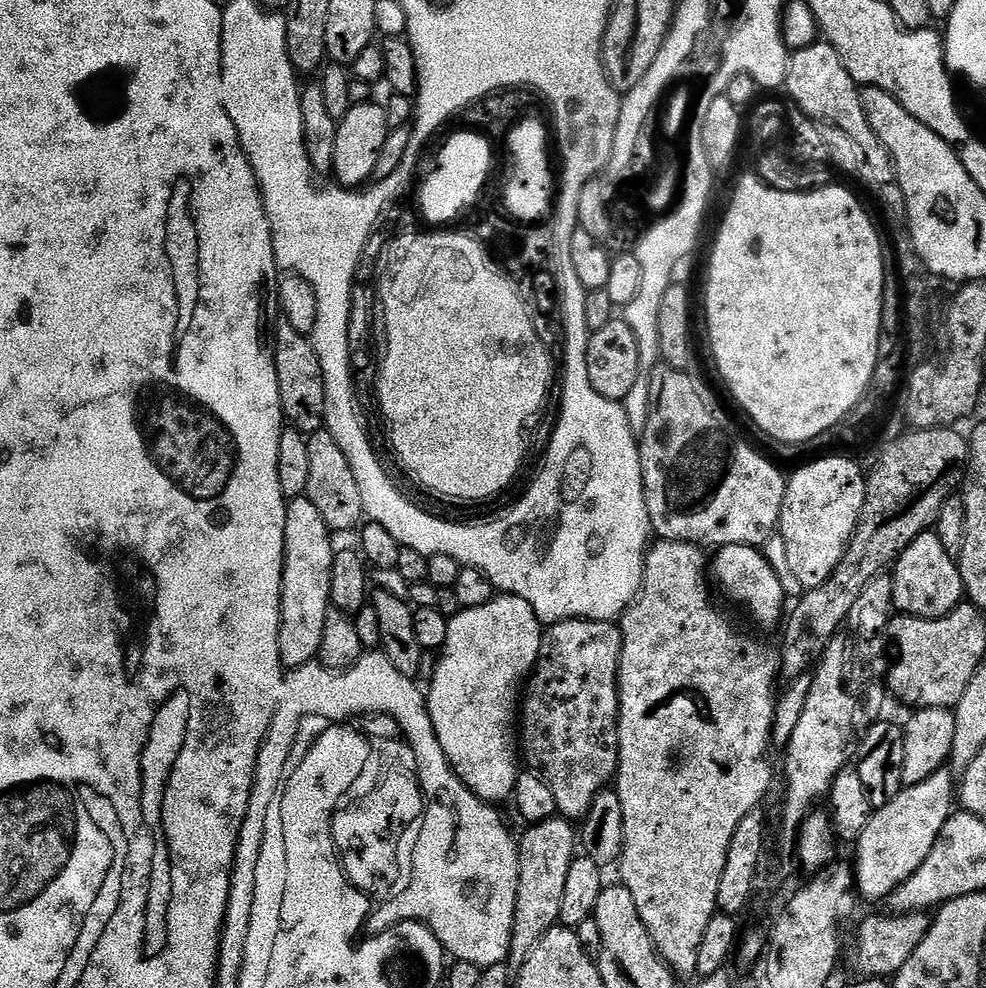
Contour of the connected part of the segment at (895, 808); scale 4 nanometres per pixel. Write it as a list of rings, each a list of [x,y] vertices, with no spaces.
[[[945,766],[939,768],[933,776],[926,778],[922,782],[901,787],[900,791],[889,799],[886,806],[873,811],[866,830],[862,830],[859,840],[855,841],[854,844],[854,848],[856,848],[854,884],[863,899],[865,896],[868,900],[883,901],[895,888],[902,886],[926,862],[926,858],[934,850],[934,846],[946,826],[948,817],[953,815],[954,812],[954,807],[952,808],[954,784],[952,788],[951,771],[953,772],[951,767]]]

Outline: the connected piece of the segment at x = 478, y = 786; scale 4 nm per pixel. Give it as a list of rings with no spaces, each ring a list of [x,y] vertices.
[[[507,594],[497,595],[486,602],[486,606],[466,608],[457,613],[448,621],[445,644],[438,656],[440,661],[436,664],[436,673],[432,676],[432,689],[426,692],[428,716],[456,777],[485,802],[504,800],[507,796],[509,799],[518,787],[518,740],[512,737],[512,723],[518,720],[522,685],[531,677],[536,659],[540,657],[542,621],[521,596]]]

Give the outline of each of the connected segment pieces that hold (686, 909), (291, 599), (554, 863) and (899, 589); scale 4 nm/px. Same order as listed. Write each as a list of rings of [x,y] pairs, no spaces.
[[[660,540],[653,543],[650,548],[650,555],[646,560],[646,575],[644,577],[644,586],[640,590],[640,595],[635,601],[628,605],[628,609],[623,616],[619,617],[618,627],[620,633],[624,636],[624,649],[620,655],[620,765],[616,767],[616,778],[614,781],[614,789],[616,788],[616,796],[618,807],[624,814],[624,850],[622,853],[623,863],[619,865],[620,876],[623,887],[629,888],[632,895],[636,898],[636,904],[640,907],[640,917],[642,922],[648,927],[650,938],[656,947],[656,953],[661,960],[670,968],[674,964],[680,964],[680,960],[692,960],[692,964],[699,968],[700,966],[700,947],[702,946],[702,938],[706,934],[706,926],[710,926],[712,917],[717,915],[718,909],[718,886],[722,883],[722,872],[726,870],[726,854],[730,854],[730,842],[734,838],[734,830],[738,830],[738,822],[742,822],[742,818],[746,818],[746,814],[757,811],[761,807],[760,803],[764,800],[764,795],[768,792],[768,787],[772,784],[772,764],[768,761],[768,748],[772,744],[772,719],[776,716],[776,701],[778,699],[778,688],[776,692],[776,680],[778,681],[778,652],[774,647],[771,648],[768,644],[763,644],[760,640],[755,640],[752,636],[747,636],[744,632],[739,632],[738,629],[732,628],[732,624],[719,612],[718,609],[712,608],[712,596],[708,593],[708,580],[704,577],[704,556],[697,545],[683,544],[680,540]]]
[[[296,498],[289,503],[284,543],[284,593],[280,595],[278,605],[280,661],[285,669],[295,670],[311,665],[320,655],[332,604],[332,539],[333,533],[314,502]]]
[[[553,818],[543,820],[540,824],[533,824],[527,830],[524,837],[519,837],[518,851],[520,854],[520,882],[518,894],[516,895],[516,921],[512,927],[512,950],[511,959],[517,962],[527,960],[532,951],[538,946],[540,939],[545,936],[551,928],[557,927],[560,911],[562,910],[562,898],[566,894],[566,882],[570,874],[570,866],[577,855],[576,832],[573,825],[564,818]]]
[[[935,531],[923,532],[907,550],[900,555],[894,565],[892,576],[892,603],[906,616],[920,616],[923,620],[937,620],[939,616],[948,616],[954,609],[960,607],[965,599],[964,579],[960,573],[959,563],[954,559],[953,553],[946,550]]]

